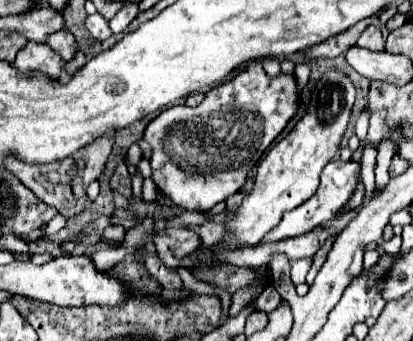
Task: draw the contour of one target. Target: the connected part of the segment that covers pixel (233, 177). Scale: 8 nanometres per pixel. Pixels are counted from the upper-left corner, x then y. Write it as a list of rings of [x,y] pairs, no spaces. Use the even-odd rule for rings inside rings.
[[[257,60],[247,62],[235,78],[209,90],[199,106],[195,108],[171,106],[149,122],[143,140],[147,140],[153,146],[153,156],[151,156],[153,182],[177,206],[189,212],[195,210],[205,212],[213,208],[217,202],[225,202],[231,194],[239,192],[251,168],[259,162],[261,154],[269,148],[269,144],[283,132],[289,120],[297,114],[297,108],[299,108],[299,88],[297,88],[295,74],[281,72],[277,76],[269,76]]]

